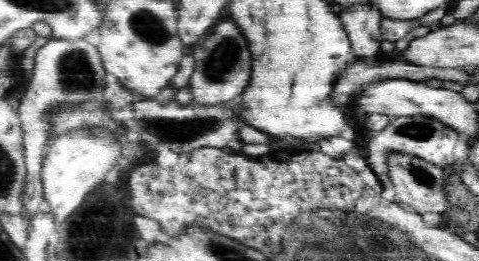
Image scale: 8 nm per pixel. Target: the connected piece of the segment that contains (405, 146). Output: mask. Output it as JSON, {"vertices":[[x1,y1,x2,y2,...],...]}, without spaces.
{"vertices":[[395,117,385,129,374,136,369,144,366,161,369,168,376,174,382,187,390,187,392,182,389,177,389,155,409,155,426,160,426,163,437,164,445,168,455,163,455,146,459,141,457,131,439,124,430,117]]}

